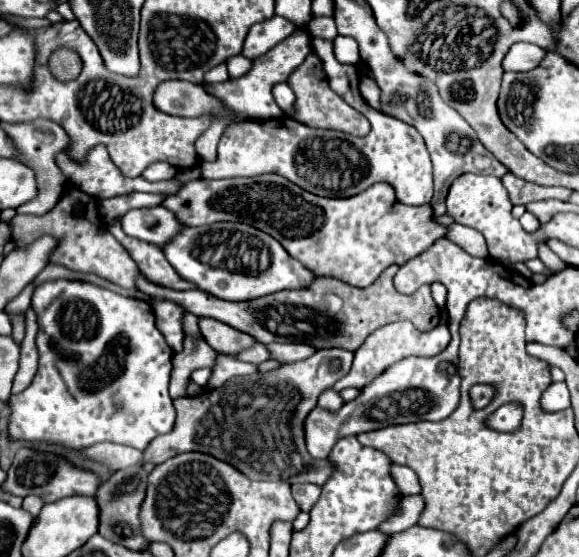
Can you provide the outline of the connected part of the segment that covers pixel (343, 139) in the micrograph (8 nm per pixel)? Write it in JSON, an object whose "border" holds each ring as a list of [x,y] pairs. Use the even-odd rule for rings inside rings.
{"border":[[[312,39],[312,51],[320,57],[328,83],[348,105],[360,111],[372,125],[366,137],[352,137],[340,131],[324,131],[306,127],[292,117],[270,121],[238,121],[224,129],[218,145],[218,157],[212,163],[202,163],[204,179],[254,177],[262,173],[278,173],[298,187],[324,197],[352,197],[378,181],[394,187],[396,197],[404,205],[428,205],[432,199],[432,165],[420,133],[394,117],[372,109],[358,91],[360,69],[336,61],[332,41]]]}

